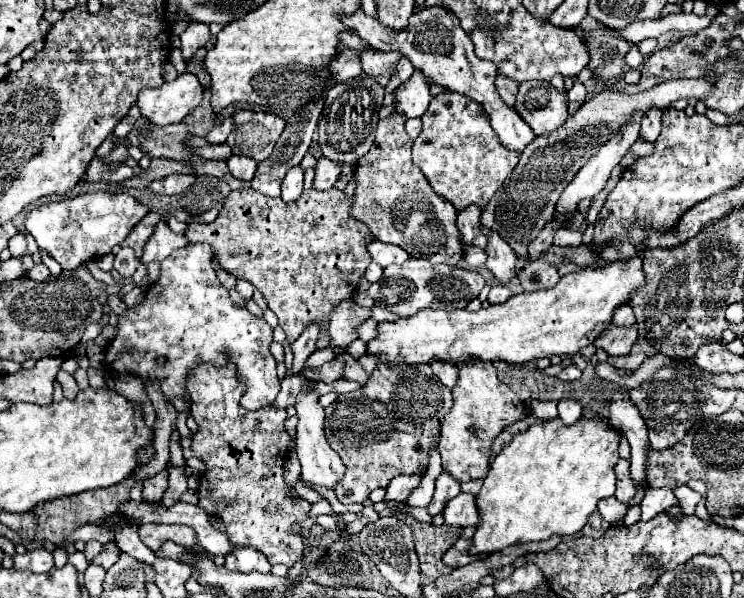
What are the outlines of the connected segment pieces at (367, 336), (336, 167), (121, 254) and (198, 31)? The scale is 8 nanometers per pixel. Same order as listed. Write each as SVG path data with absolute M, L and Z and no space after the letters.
M374 319L364 321L364 323L358 327L358 333L360 333L360 339L362 339L364 343L372 341L372 337L376 335L376 321L374 321Z
M326 157L318 159L316 165L316 179L314 179L314 189L316 191L328 191L334 187L334 183L340 177L340 163L338 161L330 161Z
M122 247L118 253L116 253L116 259L114 259L114 269L122 275L122 277L132 277L132 273L136 271L138 267L138 259L134 255L134 251L130 247Z
M190 21L190 25L186 27L186 31L180 35L180 41L182 41L182 53L184 57L190 61L190 57L208 43L210 39L210 29L208 25L204 23L198 23L198 21Z

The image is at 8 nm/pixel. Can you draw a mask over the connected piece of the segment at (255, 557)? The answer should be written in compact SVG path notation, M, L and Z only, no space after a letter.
M234 547L226 557L226 567L230 571L260 571L270 573L270 563L262 553L252 547Z

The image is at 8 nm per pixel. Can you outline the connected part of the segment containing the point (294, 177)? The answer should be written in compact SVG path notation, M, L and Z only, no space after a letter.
M300 165L296 169L288 169L284 177L284 185L282 185L282 195L280 195L284 203L292 203L300 197L302 181L304 181L304 169Z

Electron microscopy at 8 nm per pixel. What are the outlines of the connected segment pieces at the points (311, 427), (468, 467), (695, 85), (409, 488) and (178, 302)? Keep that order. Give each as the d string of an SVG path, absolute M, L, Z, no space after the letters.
M316 391L302 393L296 401L296 415L298 415L298 435L296 435L296 453L302 465L302 477L310 483L322 485L326 489L332 489L342 477L344 477L344 463L340 461L338 453L334 453L328 447L326 435L324 435L324 409L318 403L320 395Z
M486 361L458 365L458 381L452 389L452 397L454 405L440 429L438 451L442 455L442 465L460 483L486 477L492 457L492 441L506 425L524 419L524 405L518 395L498 379L496 369Z
M676 79L656 85L650 91L626 95L620 91L604 91L586 101L574 115L570 115L556 133L544 133L540 137L534 137L532 143L522 151L520 163L504 181L500 193L488 201L488 205L482 211L480 223L488 227L490 231L496 231L516 253L518 257L528 255L528 243L540 233L540 229L552 221L556 201L560 199L560 193L564 191L564 185L572 181L578 169L582 169L584 163L596 153L600 145L604 145L618 129L620 125L628 123L634 115L634 111L648 111L652 107L664 109L670 107L670 103L678 99L704 99L712 87L712 79Z
M414 473L414 475L400 475L396 479L390 481L388 489L386 489L386 499L392 501L400 501L404 503L406 497L420 485L422 481L422 473Z
M194 243L176 249L160 263L160 277L148 287L144 301L120 315L118 335L106 347L106 365L112 371L132 371L146 383L152 381L149 371L158 371L162 391L170 399L172 395L184 397L186 375L200 361L224 365L232 359L248 387L242 407L256 411L268 407L280 391L276 361L270 353L272 327L248 309L232 303L212 269L212 255L208 243Z

